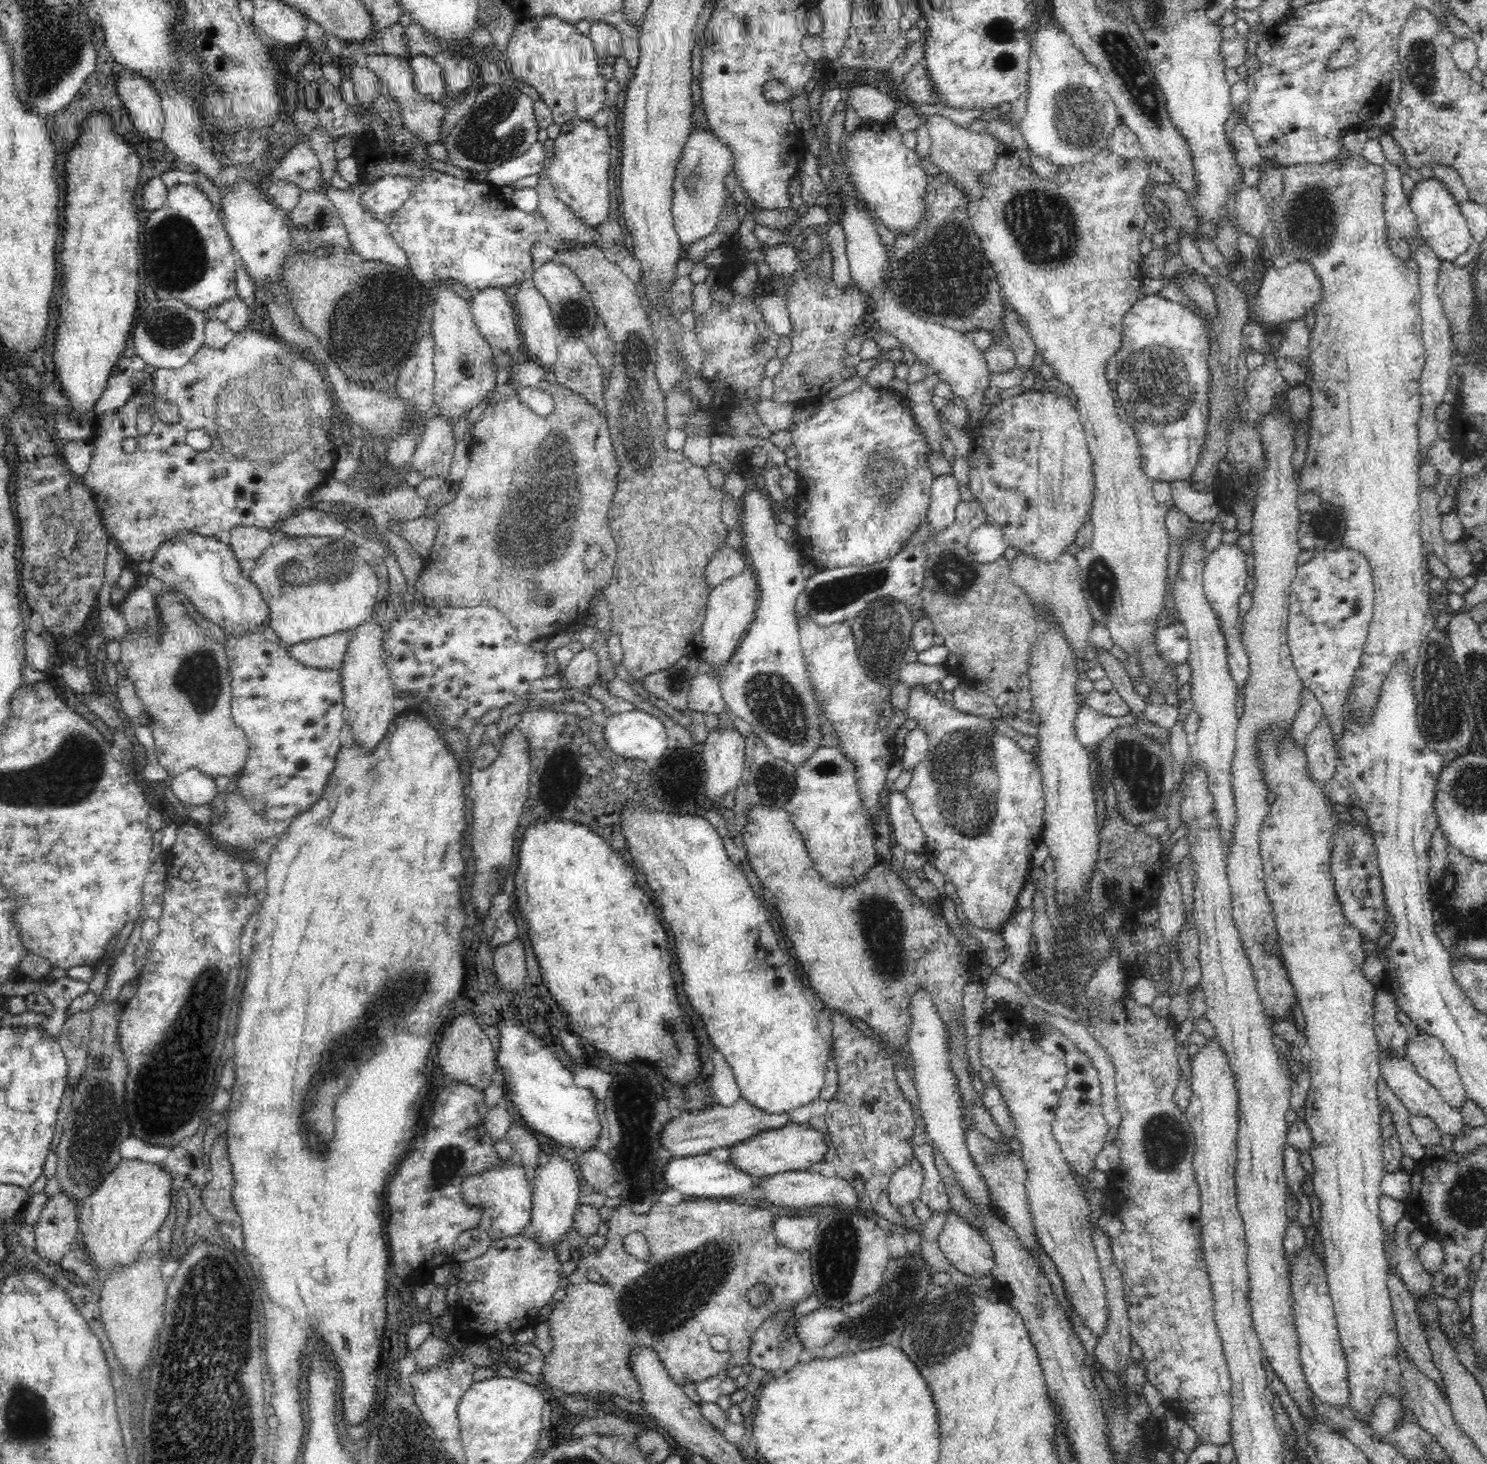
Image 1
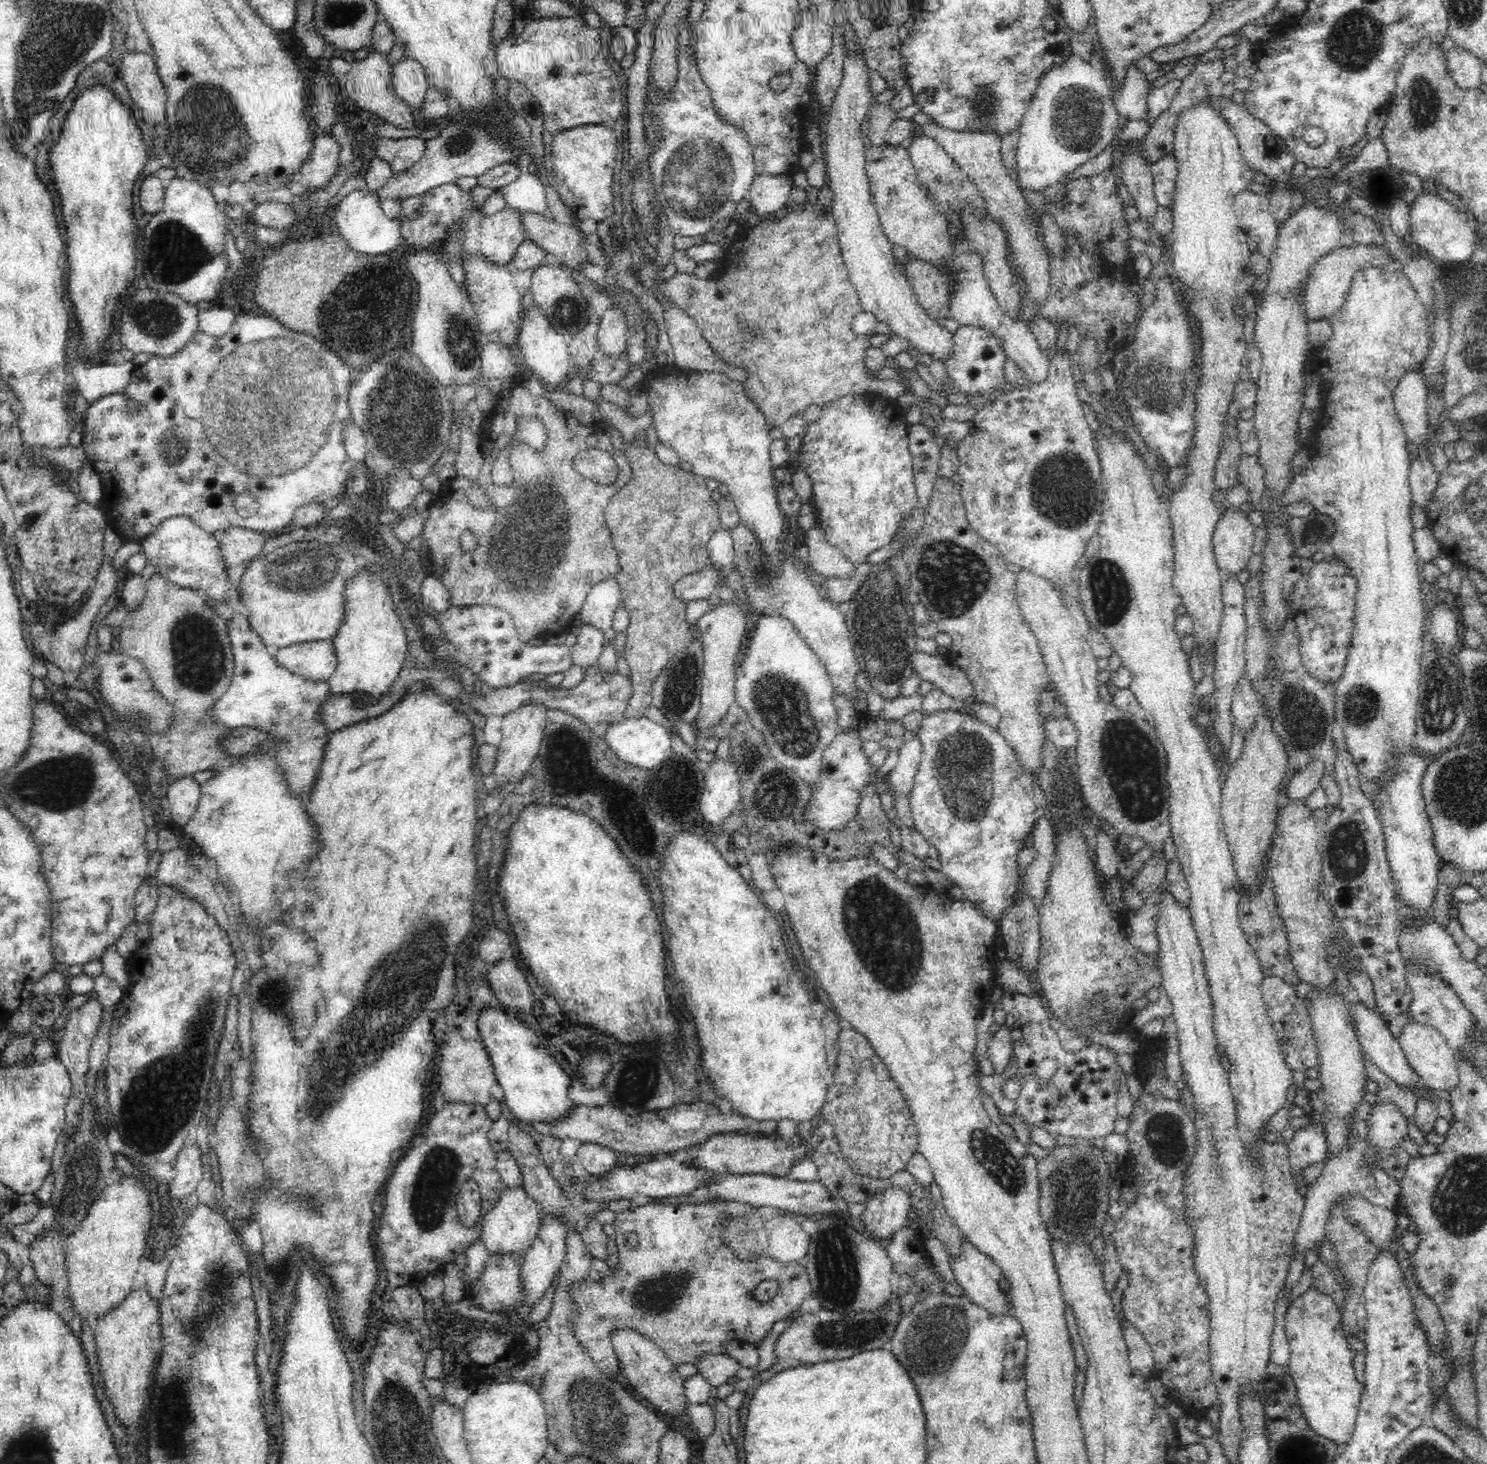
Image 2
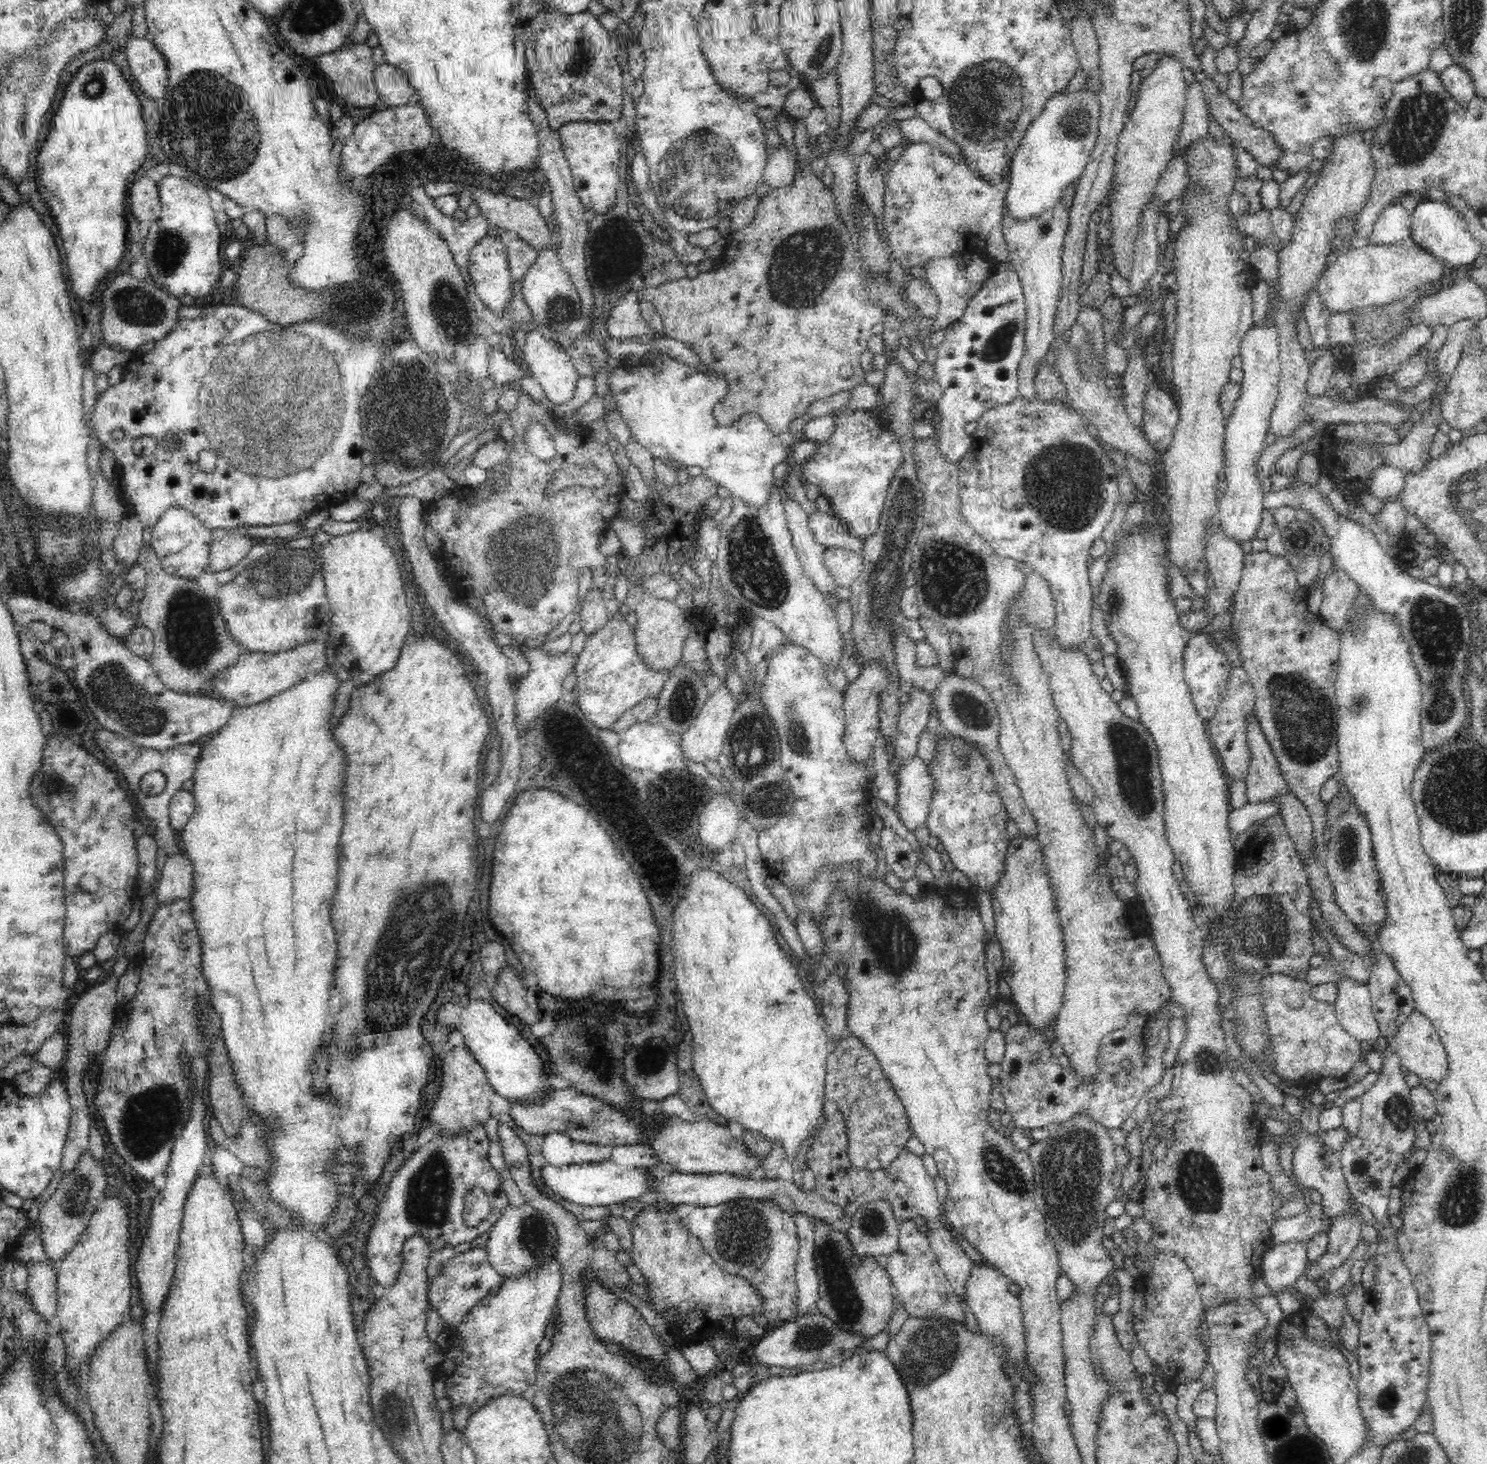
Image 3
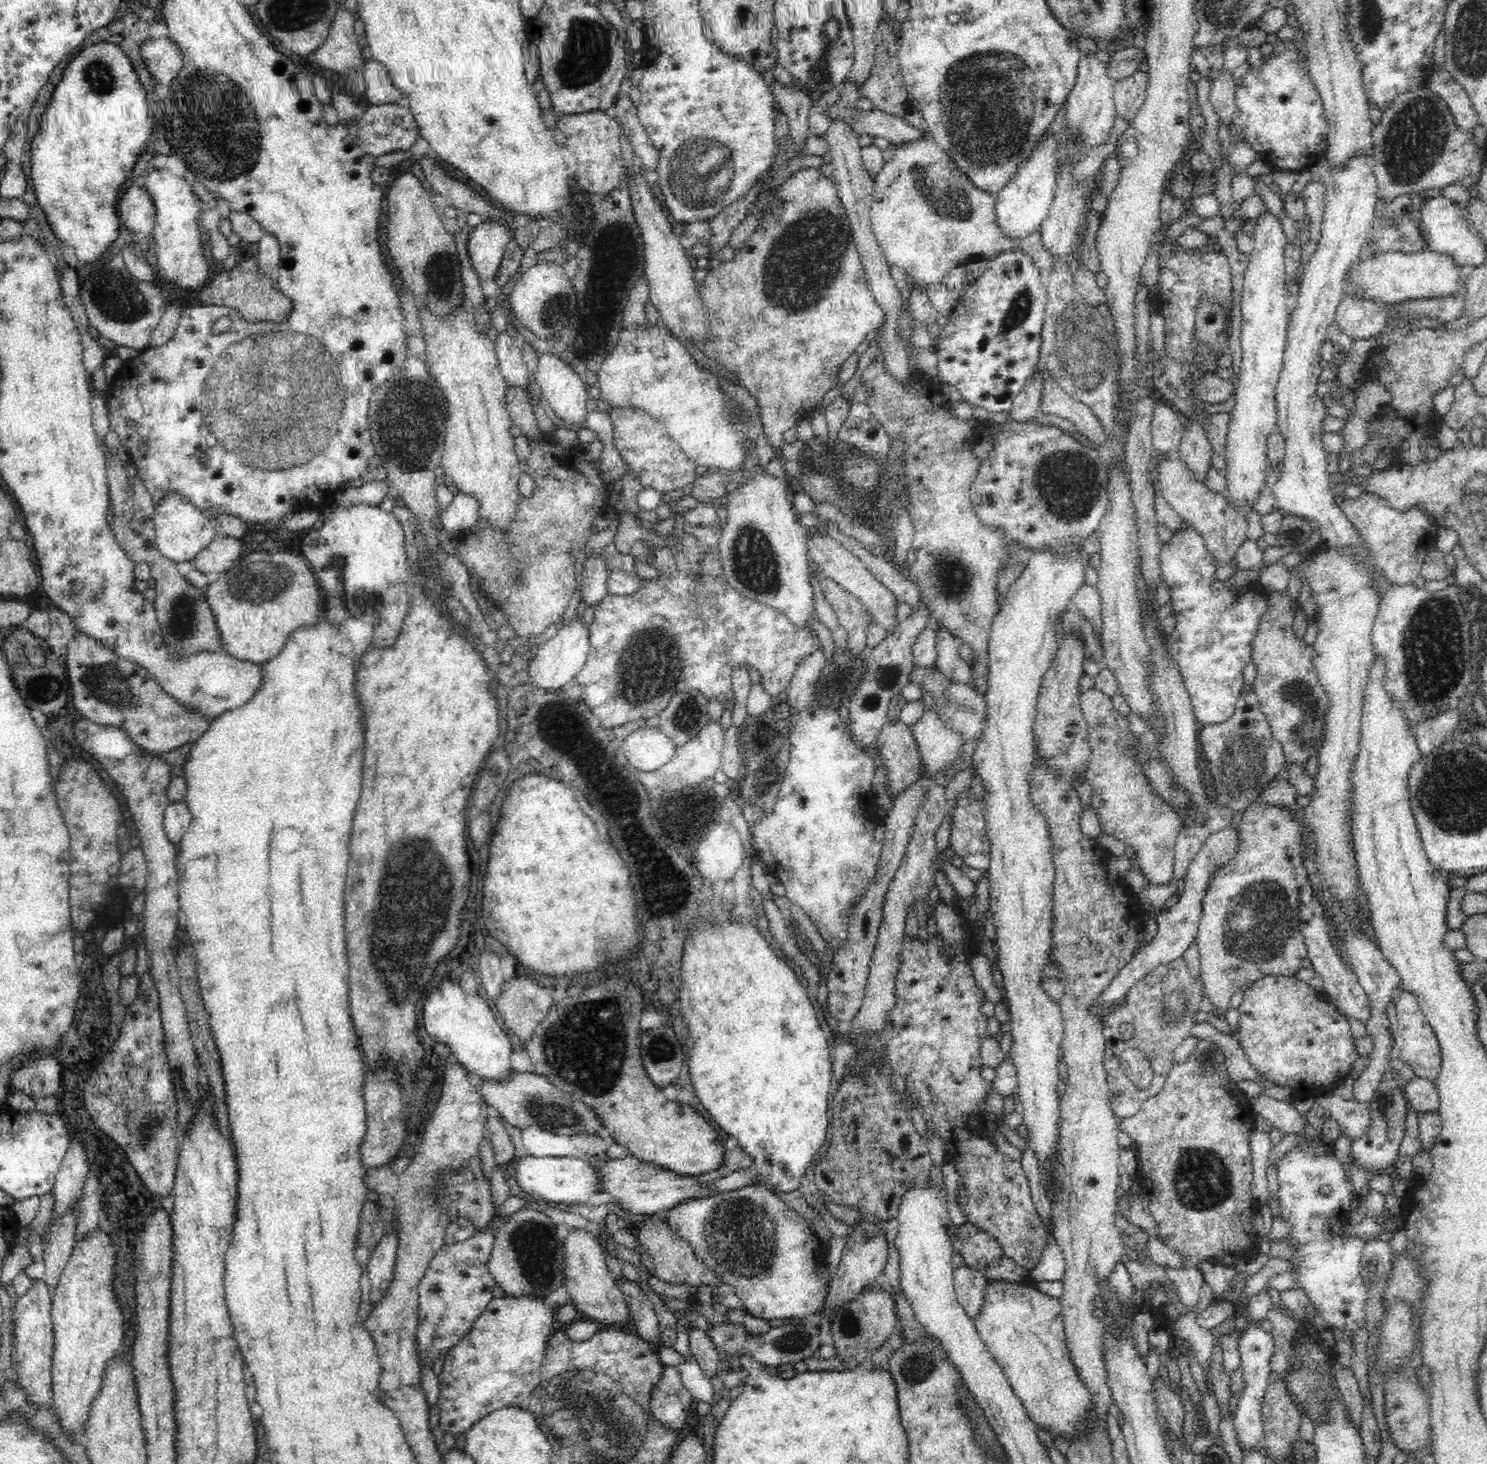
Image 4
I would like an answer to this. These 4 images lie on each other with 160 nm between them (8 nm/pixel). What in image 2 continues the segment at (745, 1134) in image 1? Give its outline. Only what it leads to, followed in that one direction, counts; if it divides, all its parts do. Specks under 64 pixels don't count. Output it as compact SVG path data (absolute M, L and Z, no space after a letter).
M608 1102L599 1107L577 1104L572 1114L562 1122L552 1124L551 1133L562 1140L574 1138L582 1143L594 1143L613 1151L632 1154L654 1154L662 1156L682 1148L705 1144L712 1136L722 1133L775 1134L777 1122L746 1118L737 1112L726 1113L708 1102L696 1104L675 1103L674 1107L630 1116L620 1107Z

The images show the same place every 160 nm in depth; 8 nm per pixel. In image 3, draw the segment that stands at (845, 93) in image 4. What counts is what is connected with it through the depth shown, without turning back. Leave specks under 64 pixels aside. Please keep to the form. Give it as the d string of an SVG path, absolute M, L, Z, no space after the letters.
M912 117L906 120L897 120L903 134L904 144L922 142L937 147L948 156L963 160L959 146L947 136L940 134L937 130L930 128L922 117Z

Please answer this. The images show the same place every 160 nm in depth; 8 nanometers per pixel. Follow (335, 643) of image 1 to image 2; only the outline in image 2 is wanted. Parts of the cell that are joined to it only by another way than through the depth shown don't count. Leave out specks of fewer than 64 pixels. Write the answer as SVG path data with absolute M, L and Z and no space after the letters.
M331 638L301 642L272 652L286 670L314 682L328 681L337 667L337 653Z

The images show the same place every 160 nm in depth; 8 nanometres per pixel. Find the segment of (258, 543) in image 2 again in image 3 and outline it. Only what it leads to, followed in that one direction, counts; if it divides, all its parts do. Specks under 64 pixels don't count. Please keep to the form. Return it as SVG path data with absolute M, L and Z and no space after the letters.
M227 534L222 540L216 540L209 548L209 566L205 572L230 570L252 549L252 538L242 534Z

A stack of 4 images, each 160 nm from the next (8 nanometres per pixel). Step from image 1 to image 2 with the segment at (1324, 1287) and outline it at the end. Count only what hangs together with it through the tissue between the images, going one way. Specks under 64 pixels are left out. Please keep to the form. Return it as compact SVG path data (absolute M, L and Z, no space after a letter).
M1306 1290L1288 1306L1284 1330L1290 1347L1287 1373L1297 1388L1297 1397L1308 1426L1322 1438L1333 1440L1339 1448L1345 1446L1353 1435L1363 1385L1358 1383L1354 1375L1354 1353L1348 1347L1337 1306L1330 1296L1320 1294L1316 1290Z

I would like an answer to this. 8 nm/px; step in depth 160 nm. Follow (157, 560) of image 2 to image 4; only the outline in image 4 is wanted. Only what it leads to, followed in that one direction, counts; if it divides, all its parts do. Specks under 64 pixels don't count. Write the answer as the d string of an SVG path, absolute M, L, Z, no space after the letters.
M168 492L155 506L152 519L156 534L156 544L163 556L172 562L192 562L198 552L208 546L216 537L216 530L208 518L196 506L191 505L186 497L176 492Z

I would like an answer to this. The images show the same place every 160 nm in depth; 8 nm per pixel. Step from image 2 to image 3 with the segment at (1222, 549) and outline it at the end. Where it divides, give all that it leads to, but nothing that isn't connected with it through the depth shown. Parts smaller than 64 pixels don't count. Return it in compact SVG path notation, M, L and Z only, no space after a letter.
M1253 324L1246 336L1242 338L1240 356L1244 373L1240 398L1234 406L1234 412L1225 423L1225 474L1226 488L1219 500L1218 522L1222 527L1223 536L1238 543L1256 539L1262 512L1264 510L1262 479L1256 471L1256 460L1265 449L1266 434L1270 428L1270 416L1276 407L1279 396L1278 386L1281 376L1282 343L1275 330L1263 329L1263 324Z

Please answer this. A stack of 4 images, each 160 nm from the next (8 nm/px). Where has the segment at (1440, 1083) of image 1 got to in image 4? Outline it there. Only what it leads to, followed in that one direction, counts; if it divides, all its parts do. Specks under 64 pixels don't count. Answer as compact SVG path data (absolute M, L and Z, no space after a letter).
M1402 991L1400 998L1394 1003L1395 1013L1392 1014L1391 1028L1392 1036L1396 1046L1397 1055L1402 1062L1422 1078L1435 1081L1441 1069L1441 1046L1434 1029L1427 1022L1426 1015L1419 1008L1419 1002L1414 993Z

